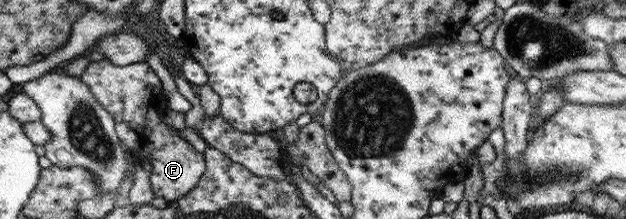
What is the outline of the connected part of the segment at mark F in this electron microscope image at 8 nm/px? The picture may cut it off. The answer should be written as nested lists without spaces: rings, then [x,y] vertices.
[[[103,58],[90,62],[79,78],[90,87],[98,102],[114,116],[122,147],[130,151],[138,163],[152,163],[150,184],[155,197],[163,197],[171,203],[190,194],[198,185],[199,178],[206,173],[206,157],[203,157],[204,153],[195,151],[175,129],[161,123],[159,109],[163,103],[163,91],[159,76],[155,75],[150,64],[145,61],[119,66]]]

